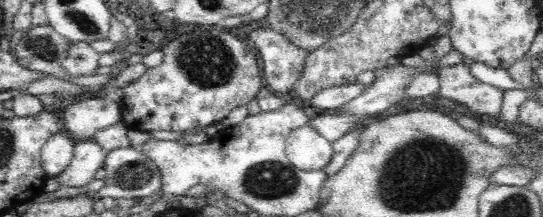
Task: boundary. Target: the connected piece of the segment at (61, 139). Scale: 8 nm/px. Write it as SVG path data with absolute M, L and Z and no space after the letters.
M64 132L56 133L41 150L41 165L46 178L57 178L72 162L75 141Z

